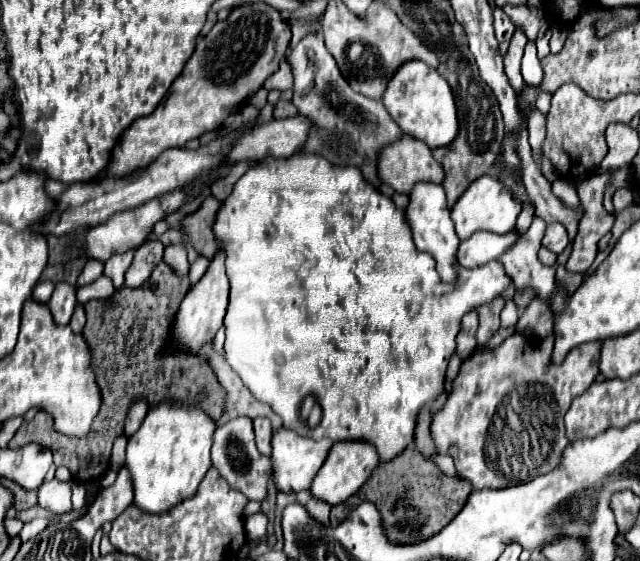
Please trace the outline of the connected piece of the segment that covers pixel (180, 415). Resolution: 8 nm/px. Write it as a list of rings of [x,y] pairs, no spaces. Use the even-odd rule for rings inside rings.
[[[170,403],[152,407],[126,447],[126,467],[134,485],[134,505],[144,513],[160,515],[192,497],[212,465],[210,447],[214,429],[214,421],[198,407],[176,407]]]

